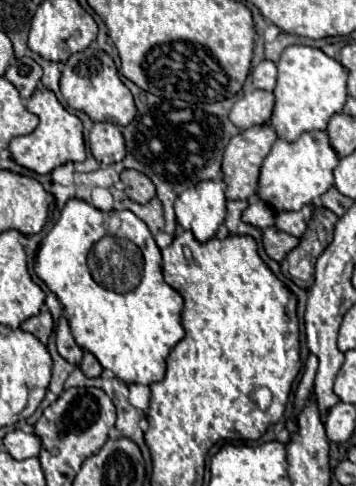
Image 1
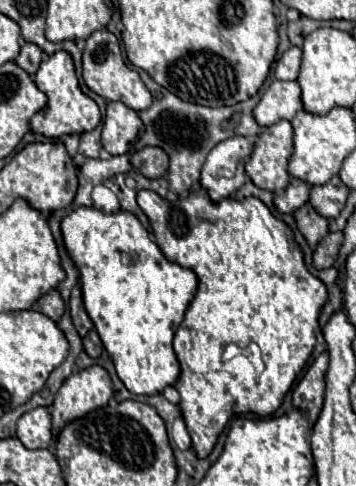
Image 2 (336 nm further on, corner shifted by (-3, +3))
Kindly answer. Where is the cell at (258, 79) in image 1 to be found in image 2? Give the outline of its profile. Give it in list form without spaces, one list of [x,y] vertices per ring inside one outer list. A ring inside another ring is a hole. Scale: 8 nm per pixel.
[[[291,46],[275,62],[275,78],[277,80],[295,80],[299,74],[299,64],[301,64],[301,48]]]

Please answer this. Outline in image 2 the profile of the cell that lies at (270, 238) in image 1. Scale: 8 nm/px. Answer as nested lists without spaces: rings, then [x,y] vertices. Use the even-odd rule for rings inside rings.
[[[305,204],[295,212],[295,222],[311,248],[317,246],[319,240],[329,232],[329,222],[323,216],[315,214],[315,210],[309,204]]]

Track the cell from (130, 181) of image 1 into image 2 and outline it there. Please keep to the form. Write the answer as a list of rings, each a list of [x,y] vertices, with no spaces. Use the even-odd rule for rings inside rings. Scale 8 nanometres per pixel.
[[[143,148],[131,156],[131,164],[145,178],[161,178],[167,172],[167,154],[161,148]]]

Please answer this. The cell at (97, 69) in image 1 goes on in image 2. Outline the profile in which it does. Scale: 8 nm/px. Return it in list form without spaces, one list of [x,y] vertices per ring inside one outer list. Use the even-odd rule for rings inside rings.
[[[107,30],[93,32],[85,40],[81,74],[83,74],[83,82],[87,84],[87,88],[93,90],[95,94],[99,94],[105,100],[119,100],[119,102],[127,104],[129,108],[133,108],[135,112],[147,110],[151,106],[151,94],[145,88],[145,84],[141,82],[141,76],[135,70],[129,70],[125,66],[125,60],[123,60],[123,54],[121,54],[121,46],[119,46],[117,38],[111,32],[107,32]]]

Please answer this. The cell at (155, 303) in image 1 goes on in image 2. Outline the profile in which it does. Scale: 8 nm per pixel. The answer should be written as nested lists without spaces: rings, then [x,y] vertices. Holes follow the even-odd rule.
[[[79,206],[61,220],[61,234],[65,250],[81,278],[85,310],[91,316],[121,382],[131,394],[157,394],[163,392],[165,386],[173,386],[179,376],[179,362],[171,342],[175,330],[183,322],[189,302],[197,292],[197,276],[183,266],[169,262],[131,212],[119,210],[105,214],[93,206]]]

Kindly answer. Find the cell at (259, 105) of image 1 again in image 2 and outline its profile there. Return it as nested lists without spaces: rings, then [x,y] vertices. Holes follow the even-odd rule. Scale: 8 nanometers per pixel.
[[[275,80],[255,106],[253,118],[259,126],[271,126],[279,120],[291,120],[301,108],[299,84]]]

